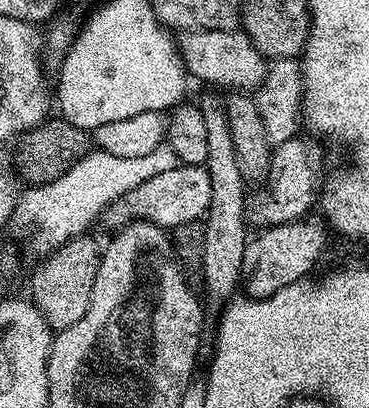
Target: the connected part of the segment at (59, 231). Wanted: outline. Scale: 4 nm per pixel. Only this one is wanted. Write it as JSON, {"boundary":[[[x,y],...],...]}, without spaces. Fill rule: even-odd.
{"boundary":[[[166,143],[149,151],[149,155],[140,155],[138,159],[121,159],[118,155],[102,151],[87,152],[59,178],[28,188],[28,193],[26,190],[19,198],[17,221],[19,219],[21,224],[31,225],[35,232],[31,237],[31,245],[39,255],[46,255],[58,245],[64,245],[70,237],[86,234],[91,223],[98,222],[107,206],[121,195],[145,183],[145,179],[153,179],[153,175],[161,175],[161,171],[169,171],[178,164],[178,155]]]}

